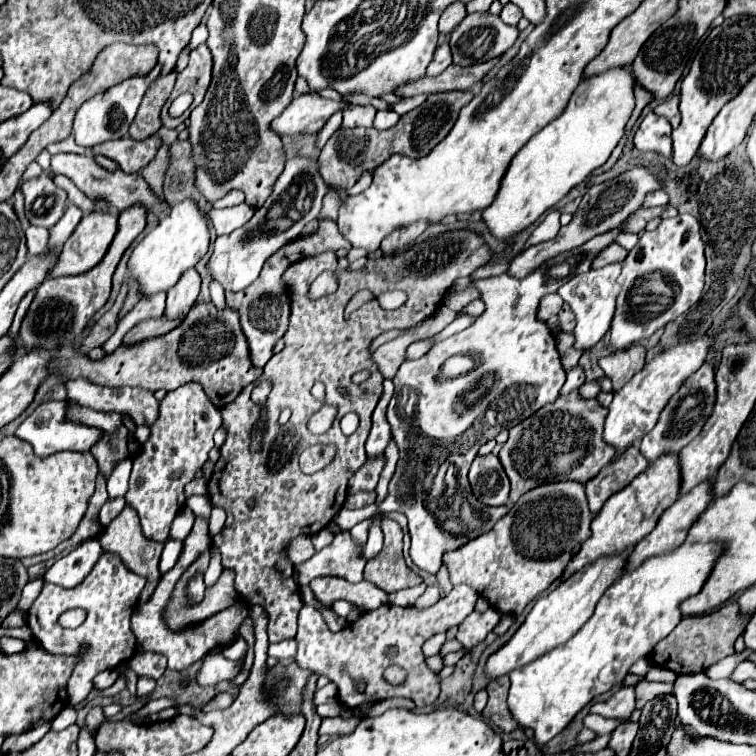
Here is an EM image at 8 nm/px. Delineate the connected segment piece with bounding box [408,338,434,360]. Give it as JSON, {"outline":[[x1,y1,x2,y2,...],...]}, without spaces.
{"outline":[[432,338,420,340,420,342,412,344,412,346,408,348,408,360,410,360,410,358,420,358,420,356,424,356,432,346,434,346,434,340,432,340]]}

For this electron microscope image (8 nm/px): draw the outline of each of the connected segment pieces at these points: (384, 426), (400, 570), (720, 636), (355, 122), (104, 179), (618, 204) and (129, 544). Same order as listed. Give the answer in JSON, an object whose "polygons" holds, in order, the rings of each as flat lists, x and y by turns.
{"polygons":[[[384,380,384,394,382,394,382,400,378,402,378,408,374,410,372,430,370,430,370,436,368,436,368,442,366,442,368,456,376,456,378,452,384,452,390,438,392,438,390,424,386,420,386,408,388,408,392,394,394,394,394,384,390,380]],[[386,518,382,520,382,532,384,532,384,548,376,558,368,560,364,568,364,580,370,580,374,586,378,586,388,594,422,584,422,578,414,574,404,562,400,526,394,520]],[[728,602,708,614,682,616,678,628,674,628,674,632,670,632,670,636,666,636,664,640,660,640,660,644,656,644,656,648,650,654,650,660,656,666,672,670,676,674,702,672,734,652,736,638,744,632,753,615,742,616,738,602]],[[350,104,350,108,344,112,344,128,358,128,358,126,372,126,376,110,372,106,356,106]],[[56,154,52,156,52,164,50,164,50,172,52,174,62,174,62,176,68,176,90,200,98,202,98,200,104,200,108,204,110,210,116,210,116,212,122,212,126,208,130,208,130,204,138,204,138,202,144,202,150,210,152,216,160,218,166,210,168,210,168,204,166,202,160,202,154,192,150,190,150,186,144,182,144,178,138,178,136,174,124,174,122,170,114,170,114,172,108,172,104,168,100,168,92,156,86,156,86,154]],[[636,166,636,168,632,168,632,170,624,172,624,174,620,174,620,176,614,178,614,180,602,182,602,184,598,184,598,186,592,186,592,188,584,194,584,198,582,198,582,202,580,202,580,206,578,206,578,210,576,210,576,214,574,214,574,220,572,220,568,226,562,226,560,232,558,232,558,236,556,236,554,240,536,244,536,246,524,250,522,254,518,254,518,256,512,260,508,274,514,276,514,278,524,278,524,276,528,276,536,266,542,266,546,260,550,260,550,258,554,258,554,256,558,256,558,254,562,254,562,252,566,252,566,250,578,248,578,246,582,246,586,240,590,240,590,238,594,238,594,236,598,236,598,234,604,234,604,232,610,232,610,230,618,228,618,224,622,224,632,212,636,212,636,210,644,204,646,194,656,192,656,190,662,190,662,186,664,186,664,182,658,180,658,176,652,176,652,172,650,172,646,166]],[[124,508,112,522,110,526,106,526,102,530,102,534,98,536,98,542,102,544,104,550,112,552,112,554,118,554,122,558,122,562,136,574,144,576,148,582,144,586,144,590,140,592,140,602,148,602,150,600,150,594,154,592,158,580,160,580,160,572,158,572,158,560,160,560,160,552,164,548,164,544,160,542,152,542,148,538,144,538,142,534,142,528,140,528,140,518,138,514,132,510,132,508]]]}

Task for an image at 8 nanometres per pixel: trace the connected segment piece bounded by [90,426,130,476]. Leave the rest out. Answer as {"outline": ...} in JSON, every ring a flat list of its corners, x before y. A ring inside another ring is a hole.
{"outline":[[120,426,114,434,104,432,100,436,100,440,90,448,92,456,96,458,100,472,104,472,104,476,110,476,114,464,128,454,128,430,124,426]]}

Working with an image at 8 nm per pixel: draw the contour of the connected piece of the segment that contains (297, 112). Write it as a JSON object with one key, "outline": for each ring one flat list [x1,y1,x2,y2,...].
{"outline":[[316,92,300,94,296,96,288,108,274,120,272,128,276,134,316,134,324,128,324,124,330,120,330,116,338,110,346,110,344,100,326,100,318,96]]}

